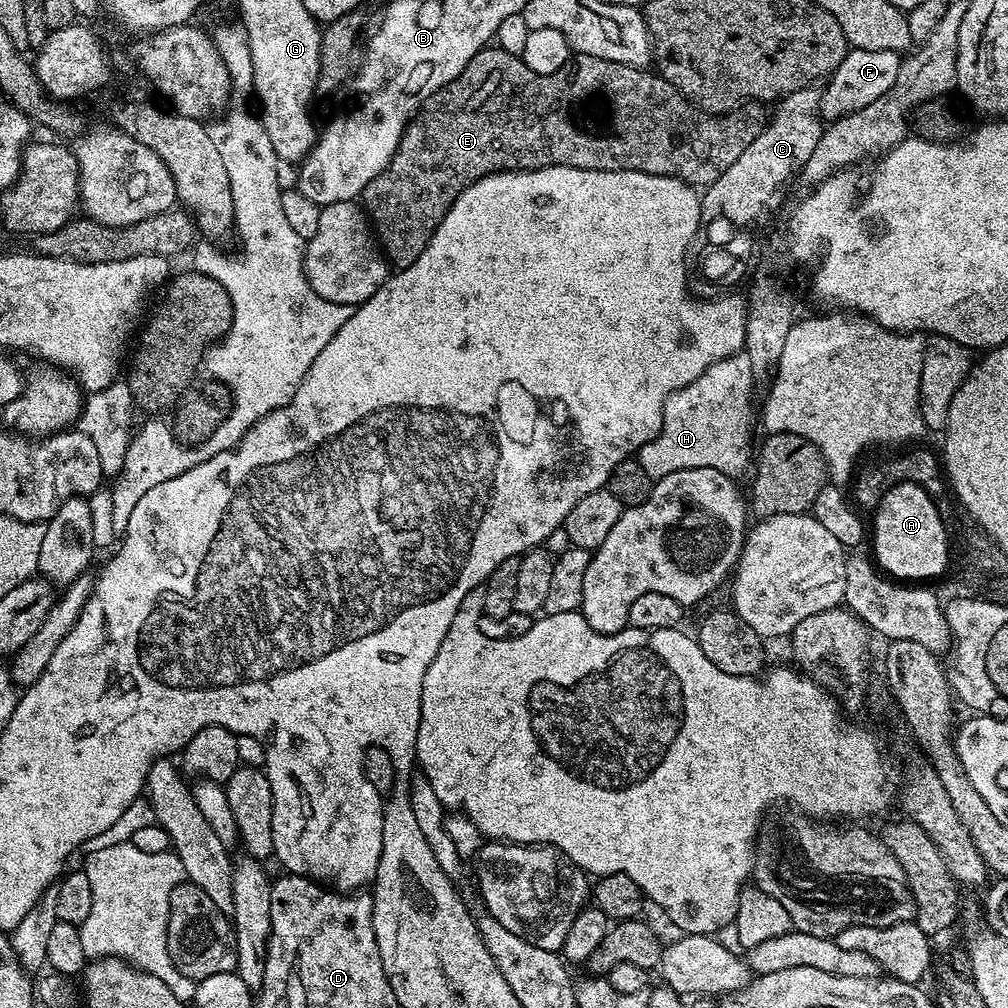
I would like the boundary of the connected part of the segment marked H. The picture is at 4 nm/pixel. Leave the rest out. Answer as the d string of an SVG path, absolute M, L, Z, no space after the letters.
M741 350L733 354L730 358L722 358L718 362L714 362L705 372L698 374L698 378L694 378L694 382L682 386L682 390L674 390L670 393L664 403L662 430L646 446L642 446L638 453L642 470L646 470L646 474L650 474L650 478L653 482L666 478L678 470L686 470L687 468L713 468L733 478L740 478L740 475L742 475L744 471L747 473L750 468L750 461L754 456L754 444L752 448L752 383L754 383L754 377L752 375L752 367L750 366L750 358L747 352Z

